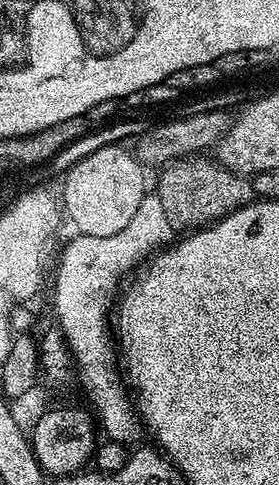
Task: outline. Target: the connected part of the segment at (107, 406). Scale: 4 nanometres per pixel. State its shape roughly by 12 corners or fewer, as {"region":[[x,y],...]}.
{"region":[[155,191],[116,235],[74,234],[53,309],[110,441],[141,431],[107,327],[125,273],[172,244]]}

